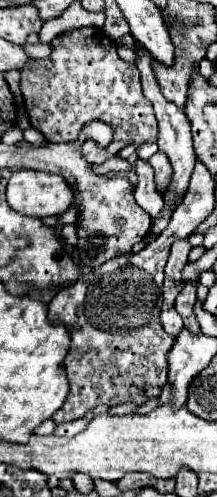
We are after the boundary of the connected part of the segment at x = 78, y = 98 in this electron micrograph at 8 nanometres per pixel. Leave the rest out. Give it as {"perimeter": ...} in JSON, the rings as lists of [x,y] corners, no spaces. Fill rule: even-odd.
{"perimeter":[[[78,28],[56,36],[48,58],[32,58],[22,70],[22,94],[30,124],[46,136],[48,142],[76,142],[84,124],[104,120],[114,128],[110,148],[98,148],[94,142],[80,146],[90,164],[102,164],[130,144],[156,142],[158,122],[150,102],[142,94],[140,74],[134,64],[118,58],[116,44],[100,28]]]}

